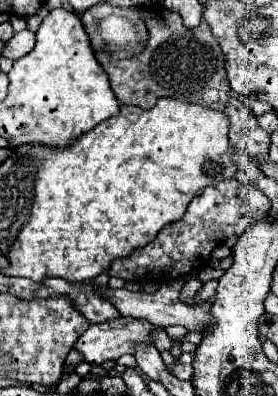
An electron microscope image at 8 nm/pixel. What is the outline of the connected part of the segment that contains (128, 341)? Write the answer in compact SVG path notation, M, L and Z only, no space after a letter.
M116 318L102 324L92 324L76 342L76 350L90 364L118 360L124 354L134 354L138 344L150 344L154 324L138 318Z

